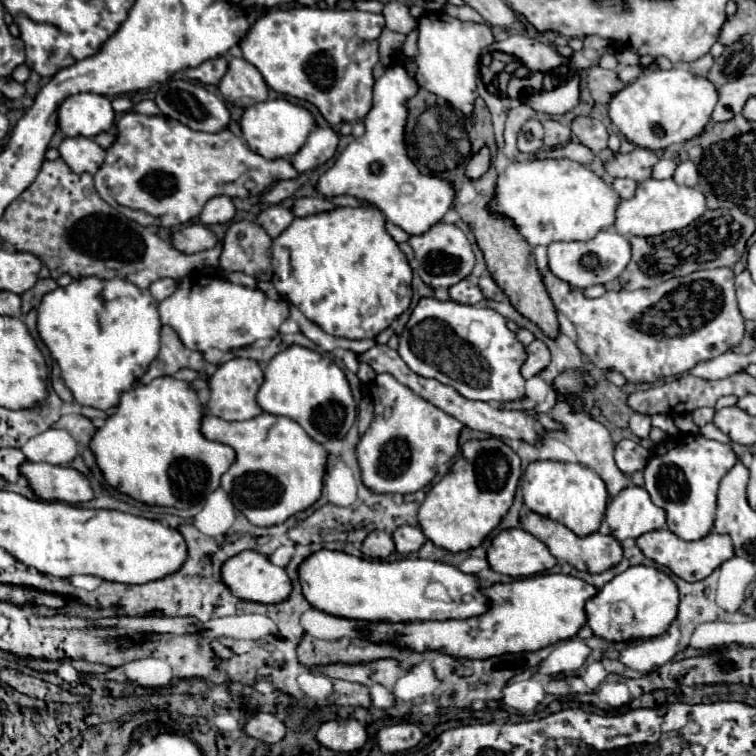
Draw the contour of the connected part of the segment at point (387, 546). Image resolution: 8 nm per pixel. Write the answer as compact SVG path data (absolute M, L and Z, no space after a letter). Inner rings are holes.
M373 530L361 546L361 552L373 560L385 560L393 550L395 550L395 542L391 534L381 532L381 530Z

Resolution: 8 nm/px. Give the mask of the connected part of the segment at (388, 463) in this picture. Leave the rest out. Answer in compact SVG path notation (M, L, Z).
M377 374L371 386L375 418L357 444L357 460L363 484L379 494L409 494L427 486L437 468L455 458L459 452L459 434L465 424L423 400L391 374Z

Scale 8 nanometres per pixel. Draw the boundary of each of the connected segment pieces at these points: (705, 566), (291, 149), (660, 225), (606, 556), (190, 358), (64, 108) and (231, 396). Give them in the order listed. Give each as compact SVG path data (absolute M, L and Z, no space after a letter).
M661 528L655 532L647 532L643 536L637 538L637 546L643 550L643 554L651 560L655 560L661 566L667 566L675 576L687 580L687 582L697 582L707 578L713 570L717 570L725 560L735 556L735 548L731 544L731 538L727 534L717 534L717 532L709 532L705 538L697 540L697 542L687 542L677 538L671 530Z
M277 98L277 100L265 100L265 102L249 106L243 112L239 124L241 124L241 132L247 146L255 154L267 160L277 160L277 158L291 158L295 152L299 152L309 132L315 128L315 118L303 106L297 106L285 98Z
M673 178L669 180L647 180L639 184L637 194L629 200L621 200L617 206L617 220L615 220L615 230L623 236L659 236L663 232L673 232L687 228L703 212L707 210L707 200L701 190L689 188L689 186L679 186L675 184Z
M527 512L521 518L521 528L531 532L535 538L539 538L553 552L553 556L557 560L565 560L573 568L583 570L583 572L593 572L593 574L605 572L607 568L613 568L623 558L623 548L621 548L621 544L613 536L603 536L603 534L595 532L595 534L589 534L585 538L579 538L567 526L563 526L563 524L559 524L555 520L549 520L545 516L539 516L535 512Z
M163 326L163 330L161 330L161 352L151 362L149 370L141 378L141 384L149 384L151 380L155 380L159 376L173 376L181 368L193 368L193 370L201 372L201 376L205 378L203 354L185 348L173 330L169 326Z
M81 92L69 96L59 108L59 128L65 136L93 138L115 126L115 110L109 98Z
M233 358L217 368L217 372L209 378L211 398L207 402L207 412L223 418L223 420L249 420L259 416L263 410L259 408L255 396L263 384L263 370L255 360L249 358Z

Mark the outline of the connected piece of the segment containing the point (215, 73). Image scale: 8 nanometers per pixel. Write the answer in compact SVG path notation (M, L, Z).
M215 58L215 60L205 60L203 64L195 66L195 68L187 68L185 76L193 82L201 82L201 84L219 84L219 80L223 78L223 74L227 72L227 60L225 58Z

